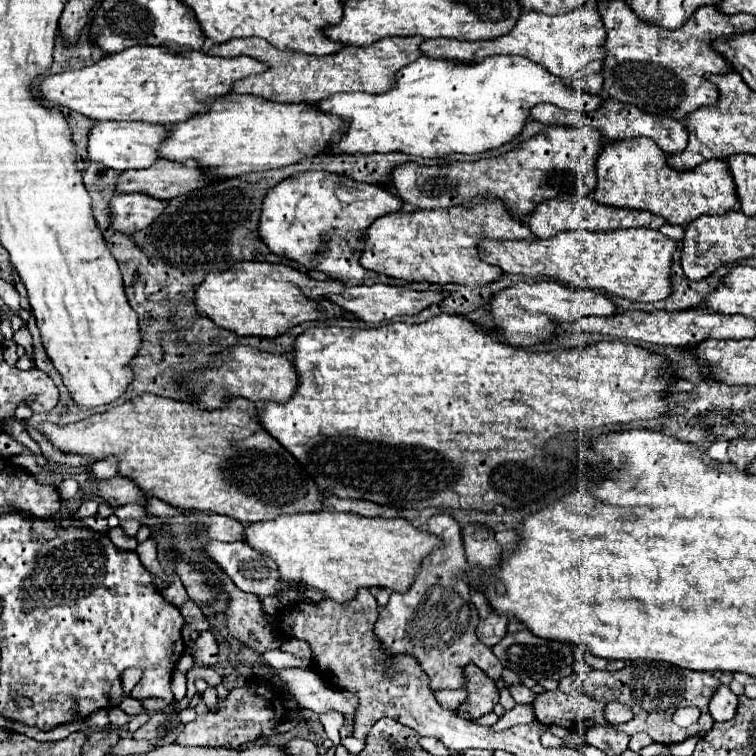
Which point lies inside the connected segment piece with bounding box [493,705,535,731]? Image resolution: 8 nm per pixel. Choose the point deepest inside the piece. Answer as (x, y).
(520, 713)

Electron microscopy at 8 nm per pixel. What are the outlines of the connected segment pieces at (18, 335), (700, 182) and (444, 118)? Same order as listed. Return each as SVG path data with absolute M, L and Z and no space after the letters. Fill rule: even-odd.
M23 326L20 330L16 331L13 335L14 341L24 347L25 352L28 356L30 356L31 361L33 363L33 367L36 368L35 362L33 360L33 340L27 329L27 327Z
M633 137L605 145L597 159L597 189L593 195L603 205L651 211L667 223L681 227L701 215L727 213L737 203L737 191L725 161L711 159L693 171L673 171L667 165L667 155L649 137Z
M491 55L479 63L467 63L467 65L457 63L457 61L421 57L397 73L397 85L395 89L387 93L381 93L381 95L337 93L317 105L323 113L351 119L351 127L347 135L343 135L341 143L333 147L335 153L355 155L355 153L393 153L397 151L397 153L433 159L433 157L445 157L451 153L477 155L483 151L499 149L501 145L513 141L521 133L525 123L531 119L531 113L529 113L531 107L535 107L541 101L549 101L561 109L589 113L589 111L595 111L605 101L605 97L573 91L559 77L551 75L545 67L525 57Z

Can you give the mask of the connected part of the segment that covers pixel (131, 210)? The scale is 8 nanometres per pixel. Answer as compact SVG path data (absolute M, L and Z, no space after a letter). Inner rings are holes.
M127 193L115 195L111 199L111 215L113 215L113 229L121 233L133 233L149 227L157 215L165 209L165 201L153 199L151 195L141 193Z

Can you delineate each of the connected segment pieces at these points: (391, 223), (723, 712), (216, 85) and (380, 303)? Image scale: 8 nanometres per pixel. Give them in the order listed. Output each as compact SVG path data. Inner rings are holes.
M493 199L493 201L483 201L473 207L449 207L449 209L433 209L433 211L417 211L417 213L393 213L379 217L373 221L373 225L367 229L367 239L365 239L365 251L361 255L361 265L365 269L385 273L389 277L405 279L405 281L427 281L427 283L437 283L437 285L447 285L447 283L457 283L457 285L487 285L497 281L503 271L499 267L487 265L479 257L479 241L481 239L513 239L513 241L535 241L537 237L531 233L531 229L517 221L507 207Z
M721 685L709 703L711 717L715 721L729 721L729 719L733 719L735 709L737 709L737 695L731 693L731 689L727 685Z
M135 45L121 53L107 55L99 63L79 69L79 71L63 71L59 75L47 77L39 91L47 101L65 105L77 113L83 113L95 121L149 121L149 123L161 123L161 125L177 125L183 123L197 113L205 113L205 103L215 101L217 97L225 97L231 93L233 83L239 79L245 79L249 75L259 75L269 69L267 63L257 61L253 57L213 57L203 51L187 51L187 53L175 53L167 47L153 47L153 45Z
M361 285L361 287L347 287L341 295L333 295L331 299L351 315L369 321L369 323L381 323L381 321L391 321L393 317L403 317L403 315L417 315L423 309L427 309L433 303L439 303L447 297L445 291L411 291L405 287L393 287L393 285Z

